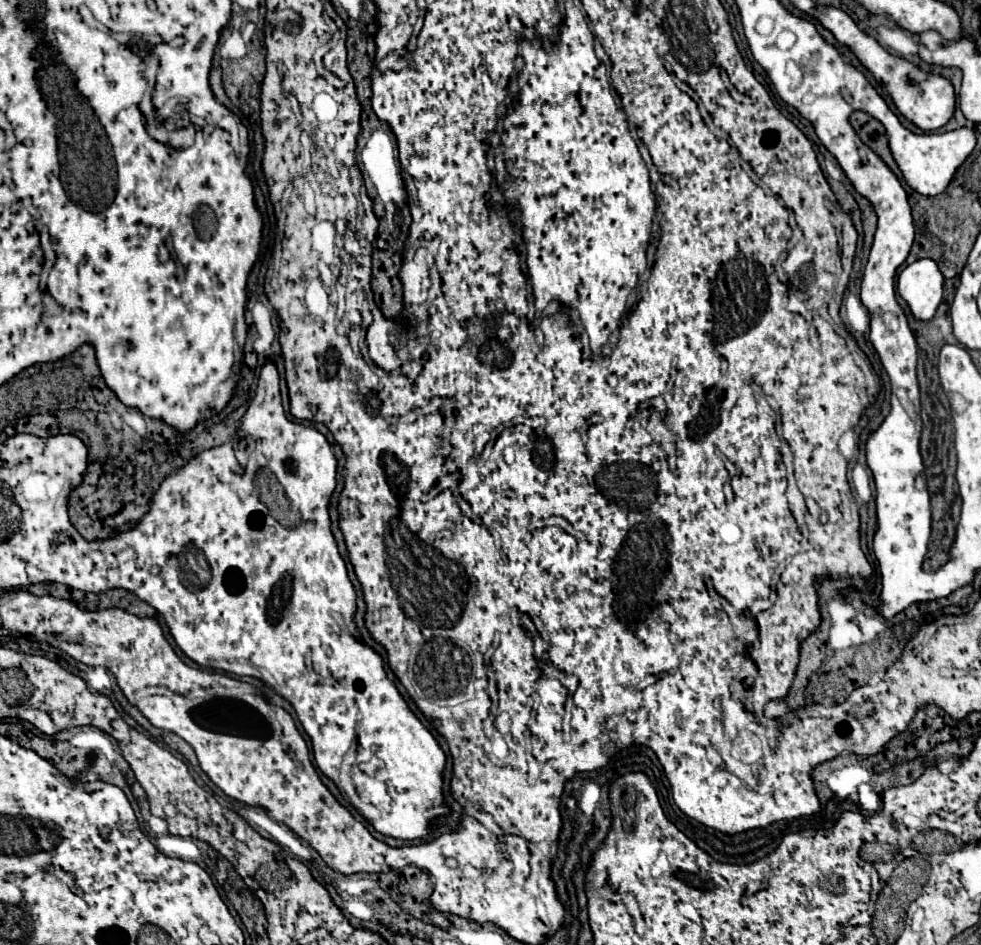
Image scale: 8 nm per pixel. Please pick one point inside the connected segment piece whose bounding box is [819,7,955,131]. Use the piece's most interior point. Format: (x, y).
(928, 101)

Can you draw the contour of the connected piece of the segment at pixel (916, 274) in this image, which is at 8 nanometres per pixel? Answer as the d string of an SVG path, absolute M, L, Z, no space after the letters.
M919 259L919 261L907 265L899 275L897 291L899 291L901 299L907 301L915 319L930 320L935 315L939 303L941 303L941 297L943 297L943 275L941 275L937 263L933 259Z

